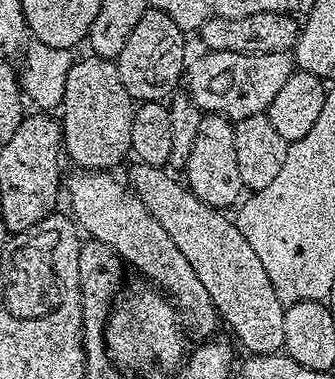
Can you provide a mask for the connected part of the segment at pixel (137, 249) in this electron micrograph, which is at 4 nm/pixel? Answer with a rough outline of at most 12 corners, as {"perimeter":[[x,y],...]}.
{"perimeter":[[107,172],[68,182],[70,213],[170,299],[196,339],[221,319],[143,201]]}

